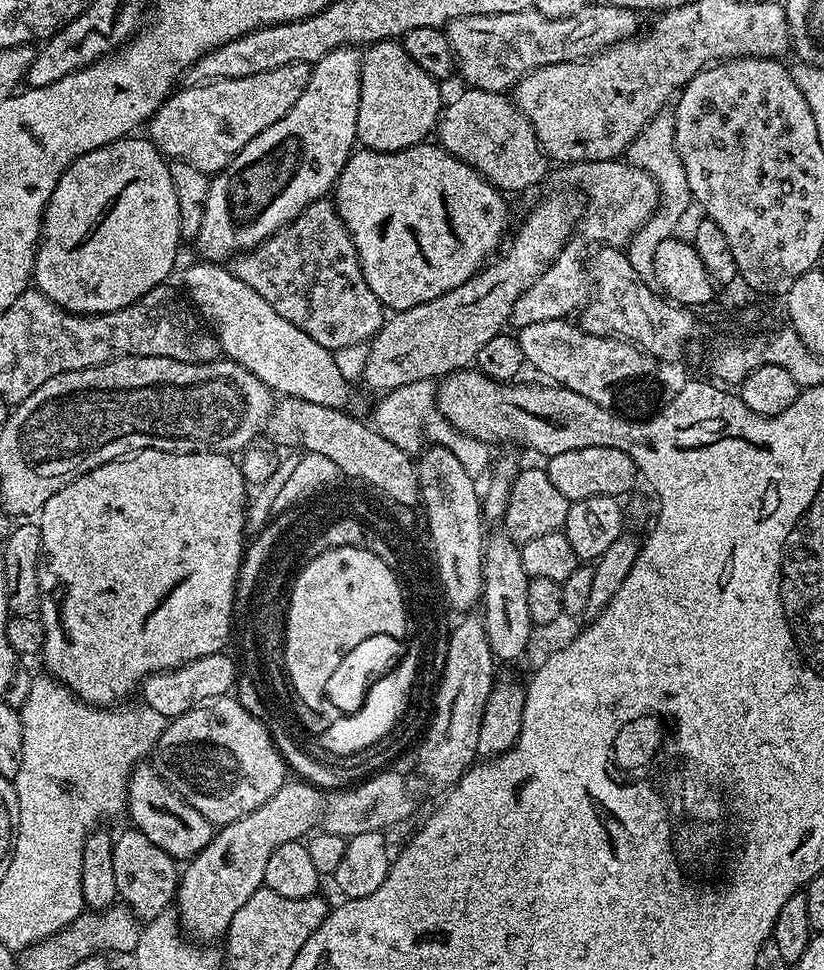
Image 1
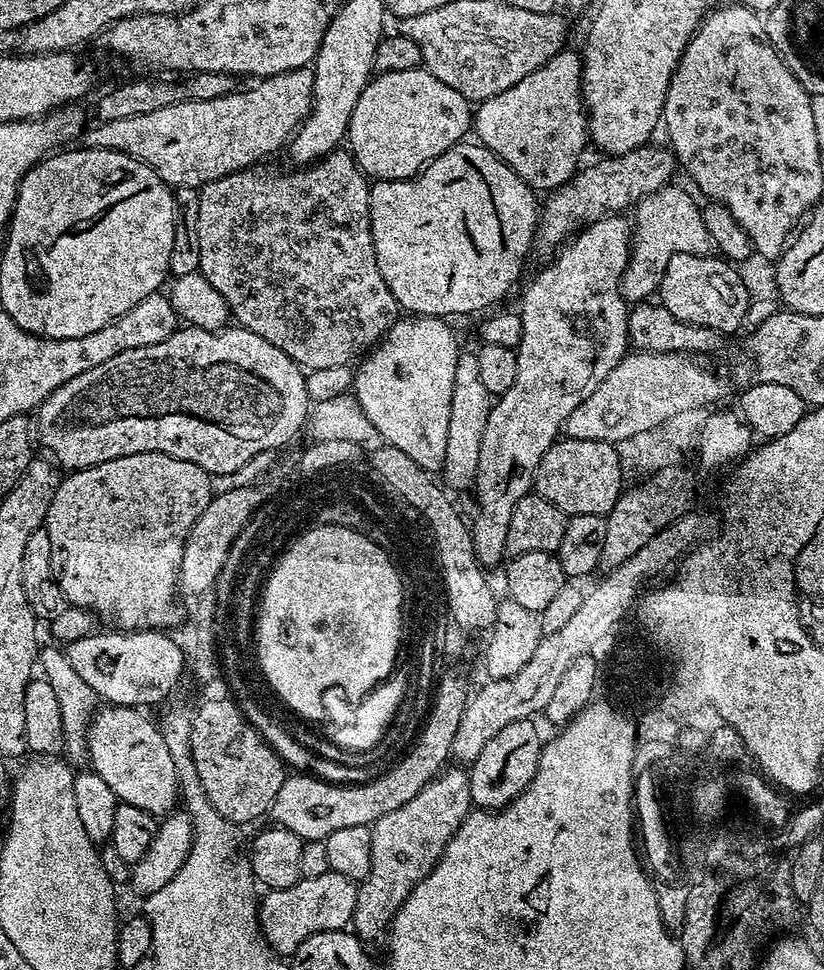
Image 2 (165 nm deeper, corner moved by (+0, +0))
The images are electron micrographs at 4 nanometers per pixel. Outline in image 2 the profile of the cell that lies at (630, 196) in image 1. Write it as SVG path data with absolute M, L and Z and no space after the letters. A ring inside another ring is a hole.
M676 187L660 188L634 205L636 224L634 220L628 265L622 281L624 298L629 302L644 302L659 293L662 274L666 274L666 265L674 254L706 256L713 251L714 245L710 230L706 230L701 205L696 205L697 197L692 197L684 188Z

